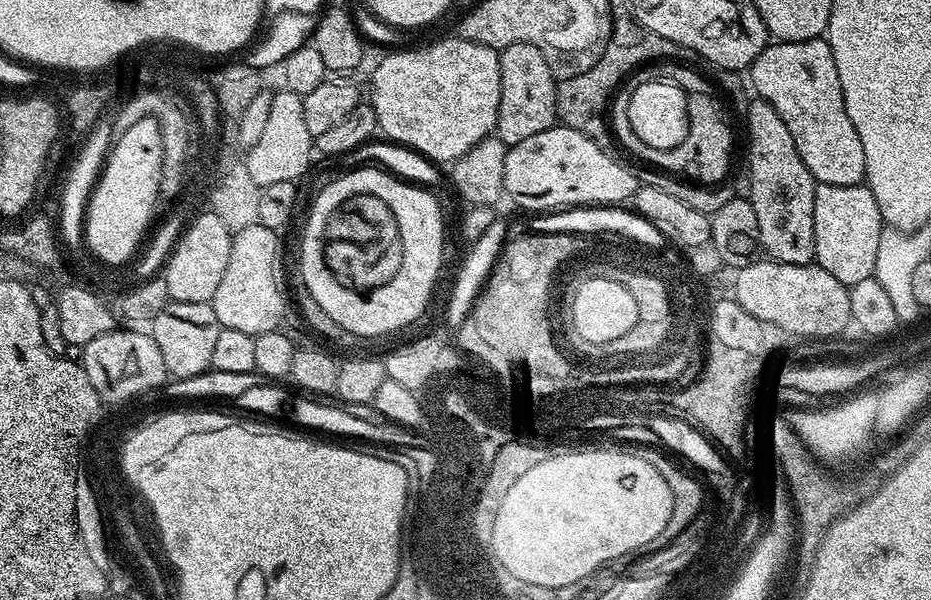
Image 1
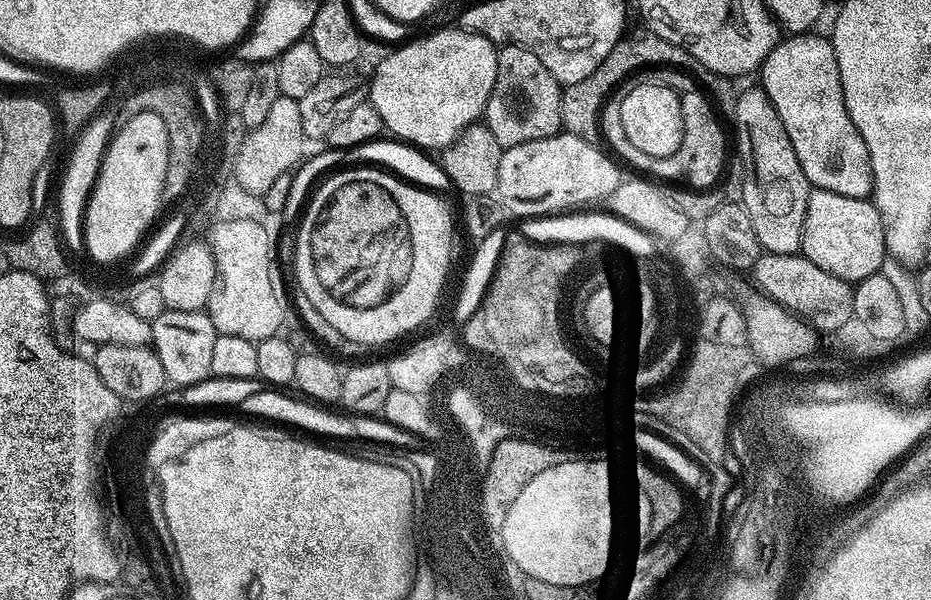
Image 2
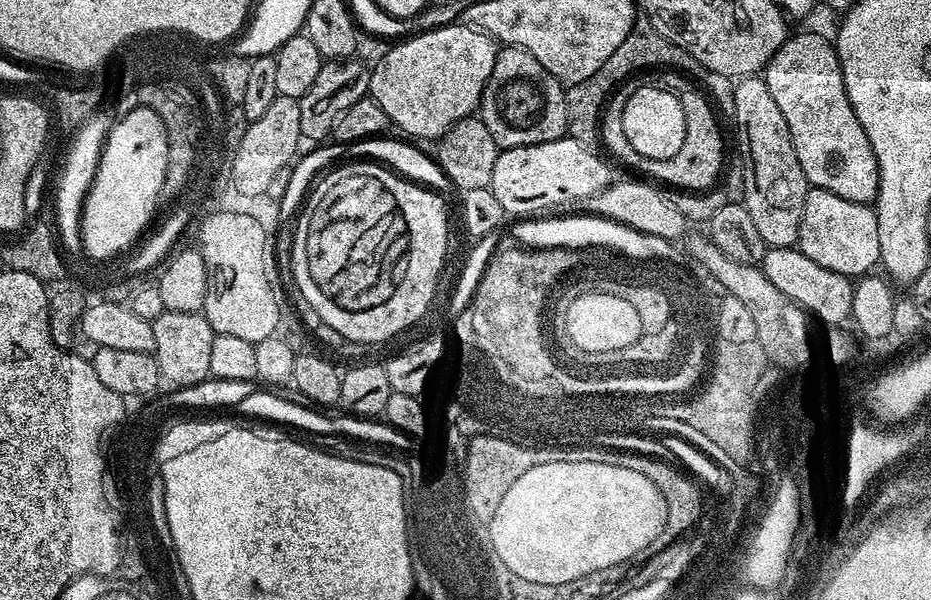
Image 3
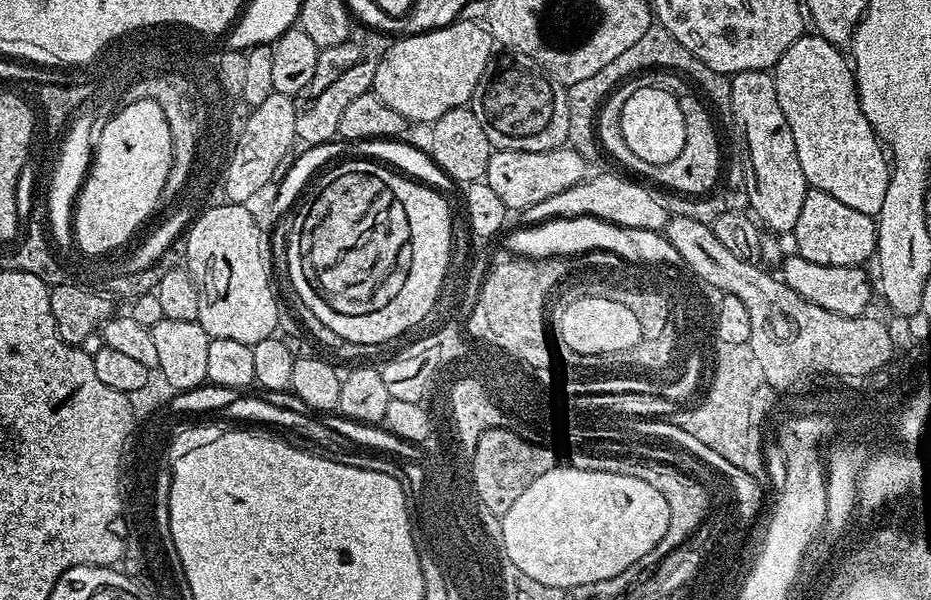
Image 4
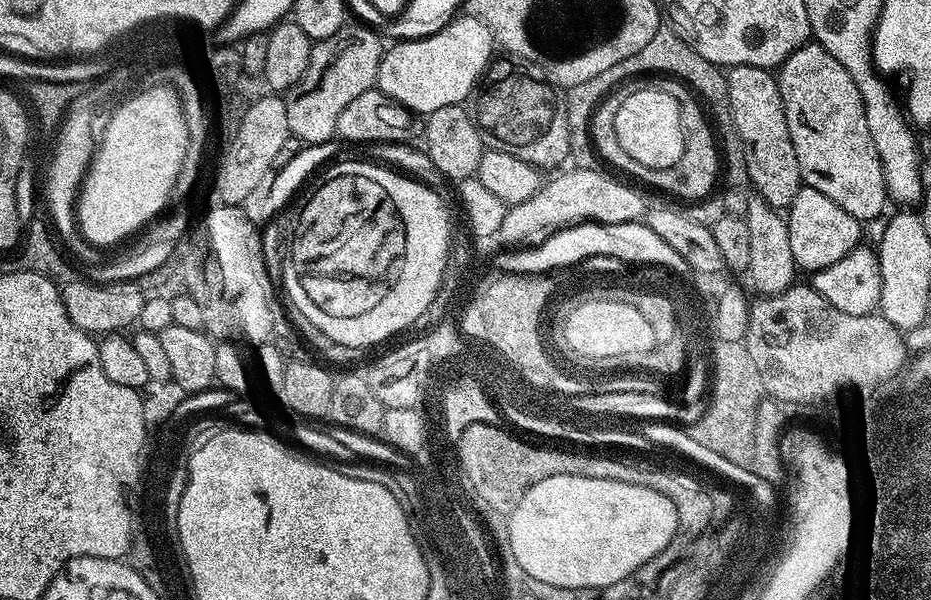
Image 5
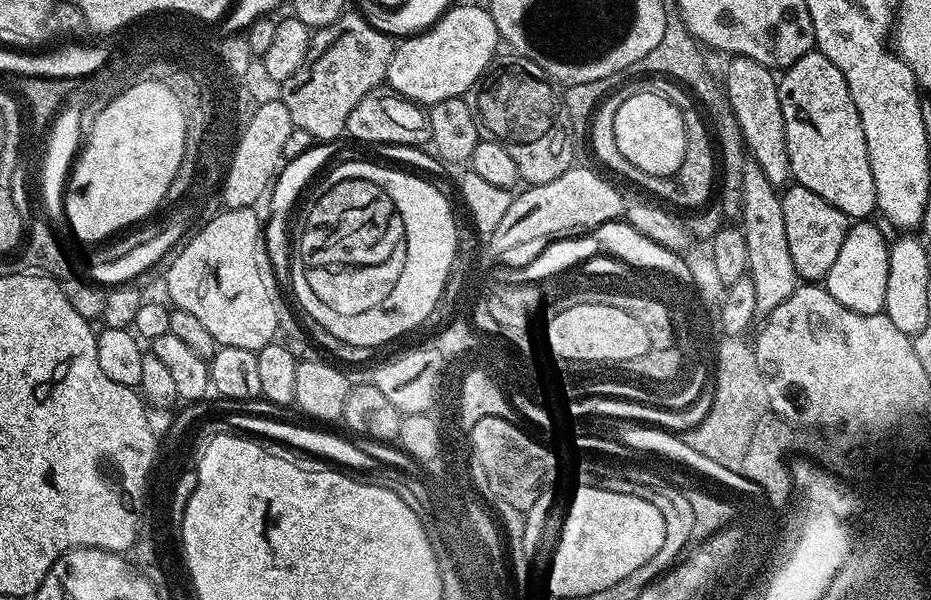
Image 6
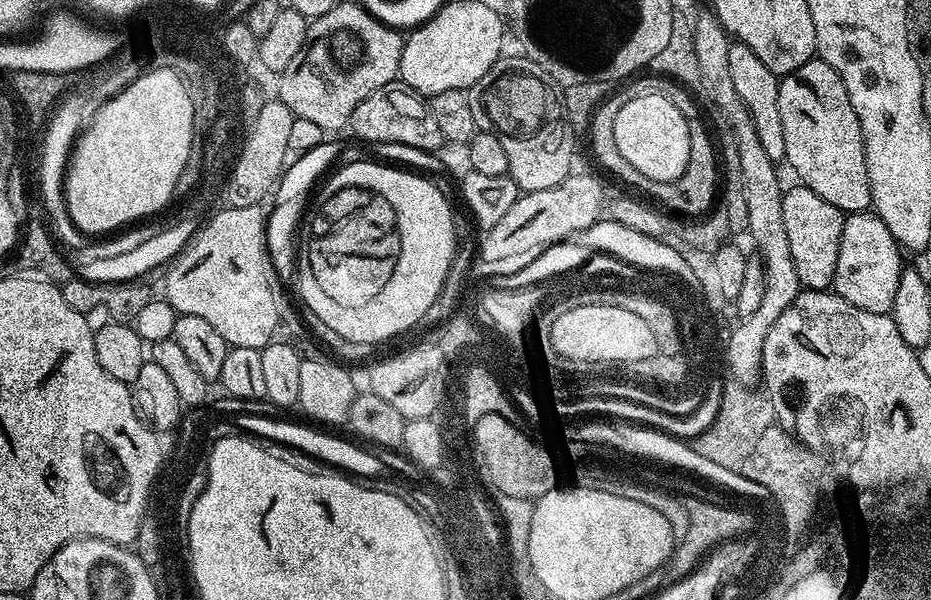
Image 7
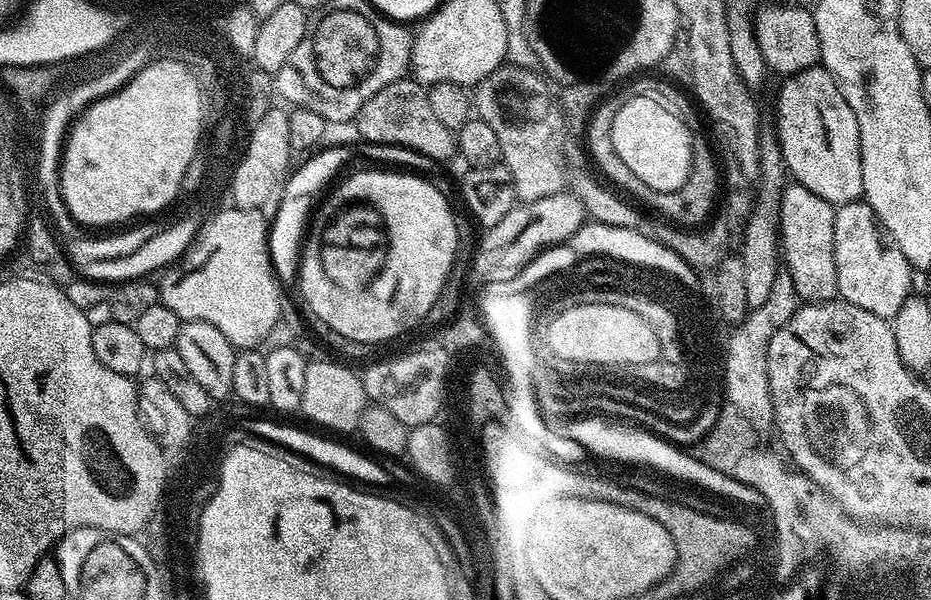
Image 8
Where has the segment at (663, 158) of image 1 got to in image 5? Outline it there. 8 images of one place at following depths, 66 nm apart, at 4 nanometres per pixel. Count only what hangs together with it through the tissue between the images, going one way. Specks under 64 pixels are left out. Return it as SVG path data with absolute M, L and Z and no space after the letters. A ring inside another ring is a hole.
M607 95L596 107L590 129L590 144L594 152L596 148L597 154L606 163L613 164L617 168L617 170L615 169L617 173L625 172L625 174L620 174L625 177L633 176L633 178L628 178L633 181L641 180L642 183L649 184L650 187L657 188L660 192L669 192L670 195L677 196L680 200L699 202L713 195L712 187L715 186L716 179L719 181L722 176L722 155L713 125L710 123L701 101L695 95L682 105L684 149L682 150L682 158L678 158L678 162L672 168L642 166L642 162L634 162L634 158L630 158L630 154L626 154L626 150L622 150L622 142L618 142L618 134L612 136L612 112L618 112L618 106L622 106L620 96L616 96L616 100L611 100Z

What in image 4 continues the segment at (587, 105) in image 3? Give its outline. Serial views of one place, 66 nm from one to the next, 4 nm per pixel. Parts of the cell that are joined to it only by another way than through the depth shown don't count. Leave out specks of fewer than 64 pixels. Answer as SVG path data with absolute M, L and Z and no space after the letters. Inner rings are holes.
M653 26L630 50L618 54L618 58L613 58L598 74L590 74L590 78L582 78L582 82L574 82L567 85L568 105L570 106L570 130L568 131L567 147L573 148L576 153L585 158L591 158L598 152L598 137L596 134L596 118L600 115L600 109L608 96L617 88L617 85L647 69L667 69L680 76L687 78L706 97L707 103L711 107L718 104L730 103L731 79L718 70L710 70L702 58L695 56L678 38L674 38L664 28Z

